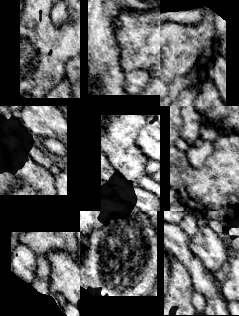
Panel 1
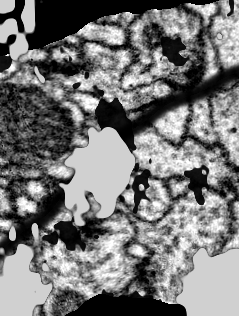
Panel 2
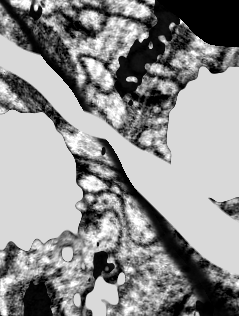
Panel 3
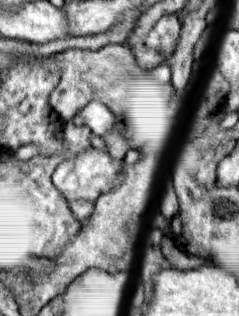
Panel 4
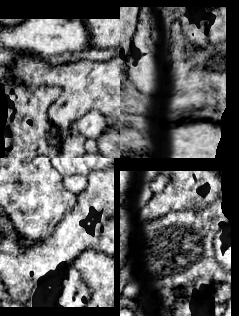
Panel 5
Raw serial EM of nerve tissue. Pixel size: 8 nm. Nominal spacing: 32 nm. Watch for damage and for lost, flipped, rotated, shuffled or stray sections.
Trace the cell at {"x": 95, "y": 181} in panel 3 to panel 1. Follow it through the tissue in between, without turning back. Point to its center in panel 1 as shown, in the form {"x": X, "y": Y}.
{"x": 196, "y": 157}

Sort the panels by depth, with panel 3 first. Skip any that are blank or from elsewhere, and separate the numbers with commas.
3, 2, 4, 5, 1

